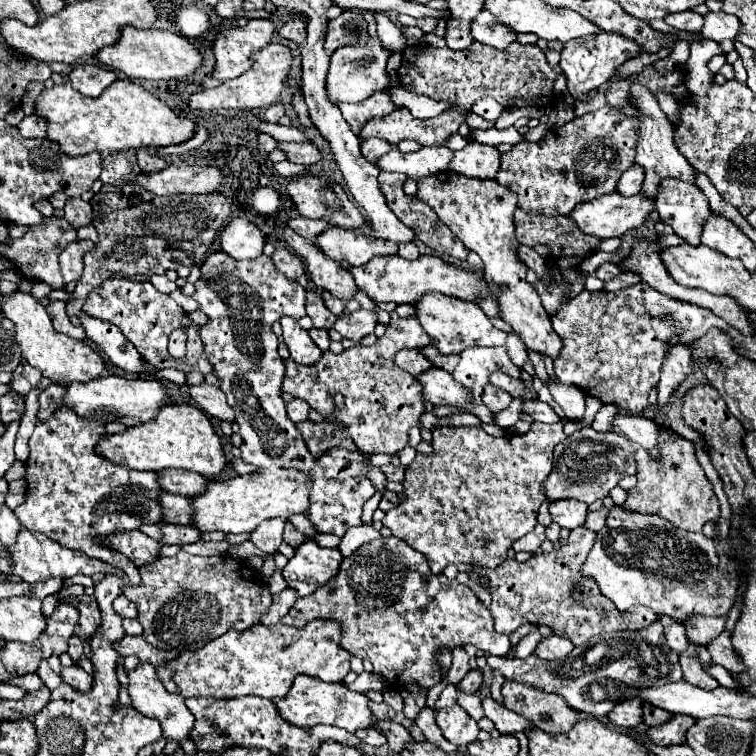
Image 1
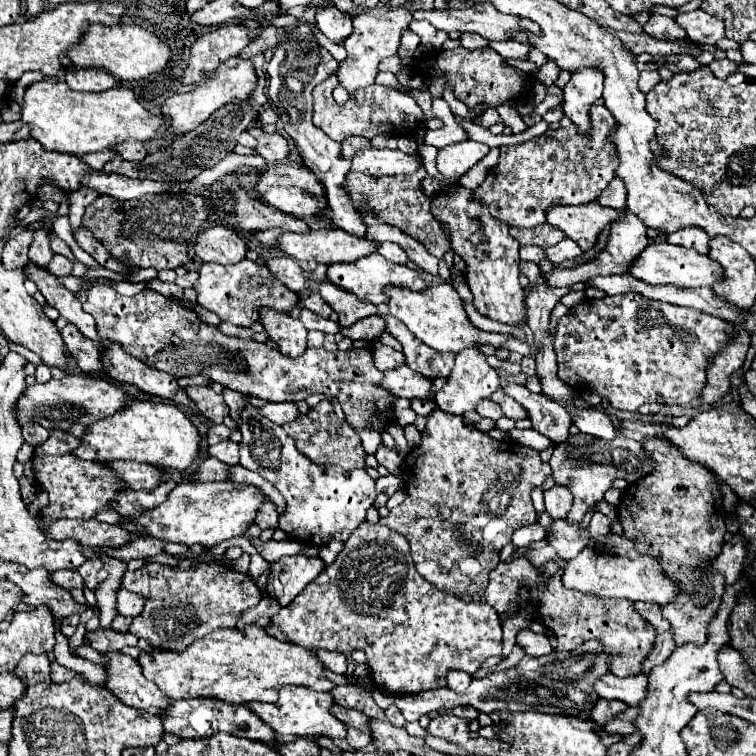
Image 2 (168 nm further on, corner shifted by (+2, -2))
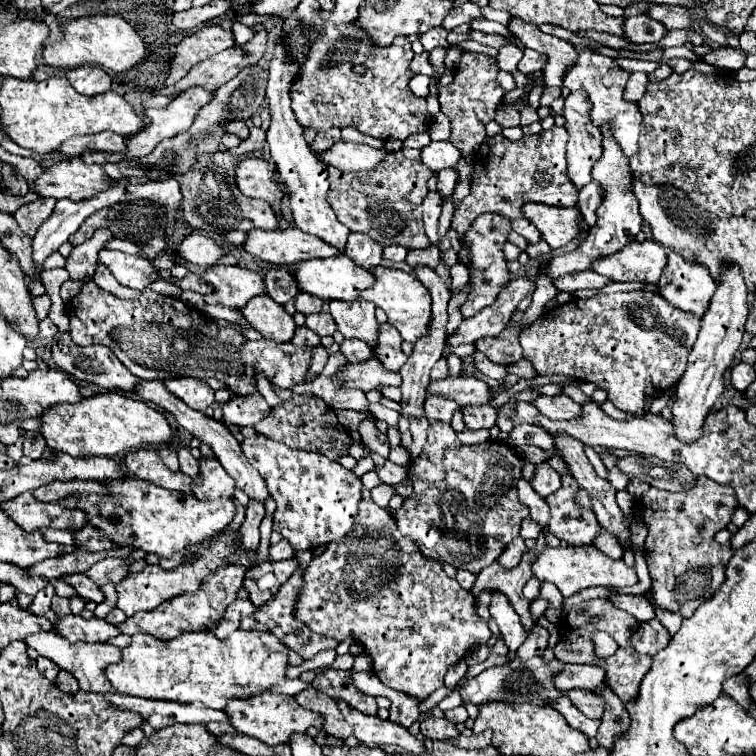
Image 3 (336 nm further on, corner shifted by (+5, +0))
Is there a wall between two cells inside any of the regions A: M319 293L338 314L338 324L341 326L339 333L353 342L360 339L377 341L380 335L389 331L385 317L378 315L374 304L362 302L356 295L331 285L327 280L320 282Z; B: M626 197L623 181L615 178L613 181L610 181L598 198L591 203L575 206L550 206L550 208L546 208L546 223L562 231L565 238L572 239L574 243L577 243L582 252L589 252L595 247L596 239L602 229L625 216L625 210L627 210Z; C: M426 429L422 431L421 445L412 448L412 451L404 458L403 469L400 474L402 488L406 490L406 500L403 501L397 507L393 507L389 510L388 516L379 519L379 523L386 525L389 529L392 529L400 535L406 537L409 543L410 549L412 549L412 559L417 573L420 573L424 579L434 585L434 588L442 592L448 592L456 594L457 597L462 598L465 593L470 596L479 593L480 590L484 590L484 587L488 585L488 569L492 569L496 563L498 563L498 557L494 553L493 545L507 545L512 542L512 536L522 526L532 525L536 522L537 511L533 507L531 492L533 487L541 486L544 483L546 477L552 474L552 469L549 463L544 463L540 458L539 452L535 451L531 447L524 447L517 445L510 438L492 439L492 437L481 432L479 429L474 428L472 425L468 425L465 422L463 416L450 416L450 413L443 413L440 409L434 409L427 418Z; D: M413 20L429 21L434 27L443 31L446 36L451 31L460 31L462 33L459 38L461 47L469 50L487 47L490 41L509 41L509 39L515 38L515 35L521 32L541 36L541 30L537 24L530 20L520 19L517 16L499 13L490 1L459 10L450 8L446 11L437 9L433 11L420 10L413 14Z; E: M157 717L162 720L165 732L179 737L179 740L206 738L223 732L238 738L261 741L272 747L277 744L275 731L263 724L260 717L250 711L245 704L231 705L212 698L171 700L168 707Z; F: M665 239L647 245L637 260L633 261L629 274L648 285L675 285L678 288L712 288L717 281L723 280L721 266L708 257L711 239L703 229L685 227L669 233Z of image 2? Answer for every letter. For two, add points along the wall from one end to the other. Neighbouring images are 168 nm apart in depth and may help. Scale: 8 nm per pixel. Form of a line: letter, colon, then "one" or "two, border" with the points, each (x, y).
A: two, border (377, 314), (366, 316), (349, 326), (341, 327)
B: two, border (595, 199), (602, 206), (624, 210)
C: one
D: two, border (462, 33), (465, 31), (475, 32), (490, 40)
E: one
F: two, border (665, 241), (693, 248), (707, 255)

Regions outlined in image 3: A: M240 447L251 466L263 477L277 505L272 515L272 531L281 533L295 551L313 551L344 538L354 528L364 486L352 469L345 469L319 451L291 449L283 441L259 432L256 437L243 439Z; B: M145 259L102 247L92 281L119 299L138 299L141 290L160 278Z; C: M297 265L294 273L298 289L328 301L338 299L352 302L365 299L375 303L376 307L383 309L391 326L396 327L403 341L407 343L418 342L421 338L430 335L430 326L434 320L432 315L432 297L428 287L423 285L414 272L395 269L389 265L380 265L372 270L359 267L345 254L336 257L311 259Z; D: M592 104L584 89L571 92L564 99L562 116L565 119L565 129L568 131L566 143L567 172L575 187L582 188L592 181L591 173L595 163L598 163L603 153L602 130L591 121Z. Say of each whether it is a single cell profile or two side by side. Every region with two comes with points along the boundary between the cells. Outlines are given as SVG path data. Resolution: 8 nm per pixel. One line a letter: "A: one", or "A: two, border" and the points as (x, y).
A: one
B: two, border (98, 264), (102, 264), (124, 286), (140, 291)
C: two, border (372, 270), (374, 282), (359, 295), (360, 297)
D: one

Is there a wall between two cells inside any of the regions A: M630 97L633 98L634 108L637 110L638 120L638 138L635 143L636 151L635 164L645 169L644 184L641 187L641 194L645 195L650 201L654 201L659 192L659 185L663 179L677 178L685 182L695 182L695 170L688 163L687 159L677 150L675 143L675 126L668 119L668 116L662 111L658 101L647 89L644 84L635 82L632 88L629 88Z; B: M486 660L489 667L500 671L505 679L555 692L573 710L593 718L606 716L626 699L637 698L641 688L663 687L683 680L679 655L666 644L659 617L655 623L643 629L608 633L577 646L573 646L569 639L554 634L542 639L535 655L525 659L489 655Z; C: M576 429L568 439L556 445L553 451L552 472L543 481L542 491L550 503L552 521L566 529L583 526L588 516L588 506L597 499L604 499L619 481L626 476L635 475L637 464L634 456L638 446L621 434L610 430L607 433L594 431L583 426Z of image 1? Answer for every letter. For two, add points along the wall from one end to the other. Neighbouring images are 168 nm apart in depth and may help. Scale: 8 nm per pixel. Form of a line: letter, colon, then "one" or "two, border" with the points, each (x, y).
A: one
B: two, border (573, 646), (562, 658), (552, 660), (543, 659), (535, 653)
C: two, border (550, 503), (556, 499), (576, 498), (588, 505)

